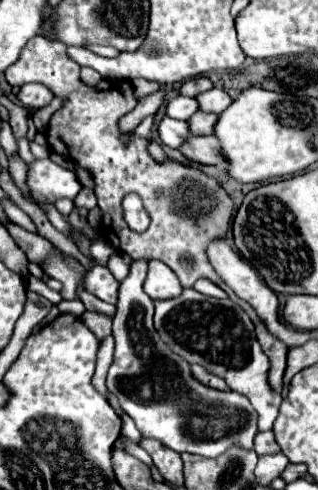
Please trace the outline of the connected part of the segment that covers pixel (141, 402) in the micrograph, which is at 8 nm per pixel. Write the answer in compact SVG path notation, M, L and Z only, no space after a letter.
M136 260L130 266L130 274L120 282L112 326L116 348L114 362L108 370L108 390L118 398L122 410L136 422L136 428L144 438L160 440L164 446L180 454L192 450L190 454L210 458L230 448L230 444L252 448L252 440L258 432L258 414L248 398L238 392L218 392L194 380L190 364L178 358L154 330L154 304L142 290L146 270L148 262Z

